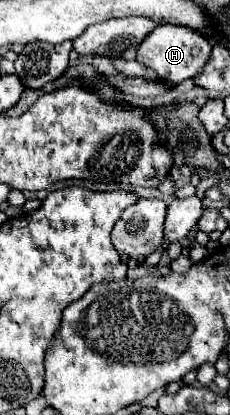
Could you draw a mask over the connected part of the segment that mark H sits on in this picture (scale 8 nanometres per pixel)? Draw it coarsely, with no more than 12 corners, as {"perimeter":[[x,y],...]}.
{"perimeter":[[158,25],[136,61],[176,85],[208,61],[212,43],[188,27]]}

